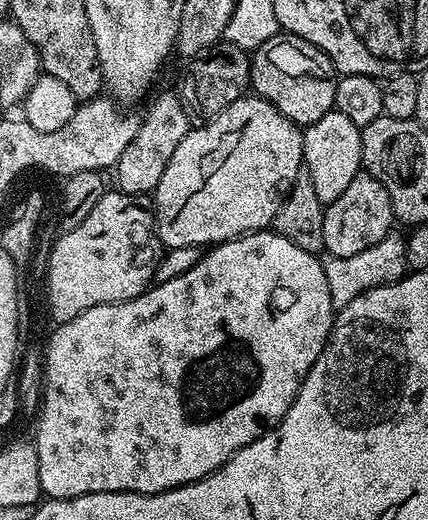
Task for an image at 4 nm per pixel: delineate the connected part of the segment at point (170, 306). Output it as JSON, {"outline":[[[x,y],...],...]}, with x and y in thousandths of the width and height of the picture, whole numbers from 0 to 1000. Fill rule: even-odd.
{"outline":[[[600,444],[600,446],[593,446],[593,448],[572,448],[572,450],[568,450],[568,452],[563,452],[563,454],[556,454],[556,456],[544,456],[544,458],[542,458],[542,462],[537,462],[537,463],[516,463],[516,465],[514,465],[514,469],[509,469],[509,471],[500,471],[500,473],[493,473],[493,477],[488,477],[488,479],[486,479],[486,481],[484,481],[484,485],[479,485],[479,487],[477,487],[477,488],[474,488],[474,492],[470,492],[470,498],[467,498],[467,502],[465,502],[465,504],[463,504],[463,506],[453,506],[453,513],[444,513],[444,521],[435,521],[435,529],[416,529],[416,537],[397,537],[397,538],[395,538],[395,540],[390,540],[390,542],[388,542],[388,544],[379,544],[379,546],[376,546],[376,548],[367,548],[367,546],[357,546],[357,548],[355,548],[355,550],[353,550],[353,552],[348,552],[348,554],[343,554],[343,556],[339,556],[339,558],[336,558],[336,562],[332,562],[332,563],[327,563],[327,565],[325,565],[325,567],[320,567],[320,571],[315,571],[315,573],[313,573],[313,575],[304,575],[304,577],[301,577],[301,579],[278,579],[278,581],[276,581],[276,583],[257,583],[257,585],[255,585],[255,587],[222,587],[222,588],[220,588],[220,590],[210,590],[210,598],[192,598],[192,606],[182,606],[182,608],[180,608],[180,610],[175,610],[175,612],[173,612],[173,613],[164,613],[164,615],[161,615],[161,617],[152,617],[152,619],[147,619],[147,621],[140,621],[140,623],[133,623],[133,625],[131,625],[131,627],[129,627],[129,631],[124,631],[124,633],[121,633],[121,635],[119,635],[119,640],[117,640],[117,646],[114,646],[114,648],[112,648],[112,650],[110,650],[110,658],[107,658],[107,677],[105,677],[105,679],[103,679],[103,681],[100,681],[100,729],[103,729],[103,781],[100,781],[100,783],[98,783],[98,815],[93,815],[93,819],[91,819],[91,821],[86,821],[86,825],[82,825],[82,827],[79,827],[79,840],[84,840],[84,842],[79,842],[79,854],[82,854],[82,858],[84,858],[84,865],[86,865],[86,867],[89,867],[89,921],[91,921],[91,923],[93,923],[93,944],[96,944],[96,950],[100,950],[100,954],[103,954],[103,956],[105,956],[105,958],[112,958],[112,960],[119,960],[119,962],[126,962],[126,963],[143,963],[143,962],[145,962],[145,960],[154,960],[154,958],[157,958],[157,956],[189,956],[189,954],[192,954],[192,952],[210,952],[210,950],[213,950],[213,948],[386,948],[386,944],[388,944],[388,942],[393,942],[393,940],[414,940],[414,938],[416,938],[416,937],[425,937],[425,935],[428,935],[428,933],[442,933],[442,931],[444,931],[444,929],[453,929],[453,927],[456,927],[456,925],[460,925],[460,923],[463,923],[463,921],[472,921],[472,919],[474,919],[474,917],[486,917],[486,915],[491,915],[491,912],[495,912],[495,908],[498,908],[498,906],[502,906],[502,902],[507,902],[507,900],[509,900],[509,898],[519,898],[519,896],[521,896],[521,894],[523,894],[523,892],[528,892],[528,890],[530,890],[530,888],[533,888],[533,885],[537,885],[537,883],[540,883],[540,879],[544,879],[544,875],[547,875],[547,873],[551,873],[551,871],[554,871],[554,869],[556,869],[556,867],[558,867],[558,865],[561,865],[561,863],[563,863],[563,862],[565,862],[565,860],[575,860],[575,852],[593,852],[593,844],[603,844],[603,842],[605,842],[605,840],[607,840],[607,838],[610,838],[610,837],[612,837],[612,835],[617,835],[617,833],[619,833],[619,829],[624,829],[624,825],[636,825],[636,823],[640,823],[640,819],[645,819],[645,815],[650,815],[650,812],[652,812],[652,810],[657,810],[657,806],[659,806],[659,804],[664,804],[664,800],[666,800],[666,798],[668,798],[668,790],[671,790],[671,788],[673,788],[673,787],[675,787],[675,785],[678,785],[678,781],[680,781],[680,779],[682,779],[682,777],[685,777],[685,775],[687,775],[687,767],[689,767],[689,765],[692,765],[692,762],[694,762],[694,760],[696,760],[696,752],[699,752],[699,750],[701,750],[701,746],[703,746],[703,744],[706,744],[706,737],[708,737],[708,735],[710,735],[710,731],[713,731],[713,729],[715,729],[715,721],[717,721],[717,719],[720,719],[720,715],[722,715],[722,713],[724,713],[724,706],[727,706],[727,704],[729,704],[729,700],[731,700],[731,698],[734,698],[734,690],[743,690],[743,683],[752,683],[752,675],[755,675],[755,673],[757,673],[757,663],[759,663],[759,660],[762,660],[762,658],[764,658],[764,656],[766,656],[766,646],[769,646],[769,644],[773,644],[773,640],[776,640],[776,627],[778,627],[778,623],[780,623],[780,596],[778,596],[778,590],[776,590],[776,577],[773,577],[773,575],[771,575],[771,552],[762,552],[762,529],[759,529],[759,527],[757,527],[757,523],[755,523],[755,521],[752,521],[752,513],[750,513],[750,512],[748,512],[748,494],[745,494],[745,492],[741,492],[741,488],[734,488],[734,487],[727,487],[727,485],[724,485],[724,483],[706,483],[706,475],[687,475],[687,467],[678,467],[678,460],[668,460],[668,458],[666,458],[666,456],[661,456],[661,454],[659,454],[659,452],[650,452],[650,450],[647,450],[647,448],[645,448],[645,446],[640,446],[640,444]]]}

